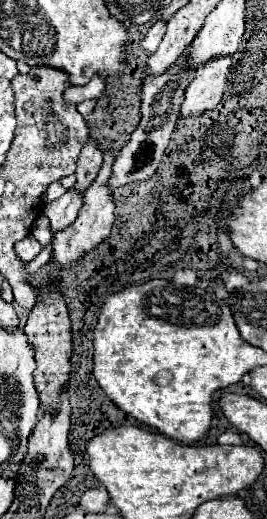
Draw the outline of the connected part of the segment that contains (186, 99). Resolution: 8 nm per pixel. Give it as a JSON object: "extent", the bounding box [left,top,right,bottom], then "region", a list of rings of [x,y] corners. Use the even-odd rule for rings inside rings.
{"extent":[179,56,231,118],"region":[[[231,56],[217,58],[205,64],[205,68],[197,68],[195,78],[185,88],[179,118],[201,116],[207,110],[213,110],[225,92],[229,72],[231,72]]]}

